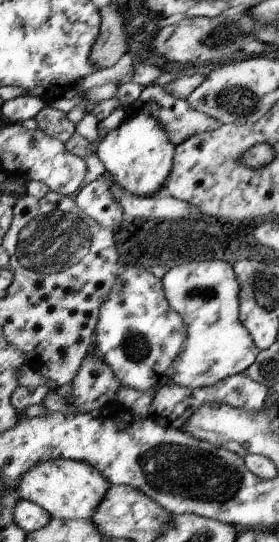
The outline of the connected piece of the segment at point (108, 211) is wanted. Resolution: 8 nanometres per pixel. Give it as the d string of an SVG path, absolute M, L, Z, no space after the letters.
M109 174L95 178L87 186L81 186L77 190L77 194L73 196L73 200L99 226L105 226L105 230L113 230L121 222L123 208L117 202L117 198L113 196L111 182L107 178L109 178Z

